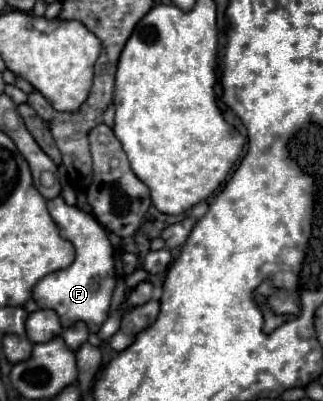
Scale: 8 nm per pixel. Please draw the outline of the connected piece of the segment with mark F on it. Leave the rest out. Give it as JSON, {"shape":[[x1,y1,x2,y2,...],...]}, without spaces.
{"shape":[[54,197,48,201,48,211,56,225,60,227,62,235,72,241,76,249,76,259,70,267,54,271,40,279,34,287,34,301,40,309,52,309,58,313,62,327,70,327,76,321,86,321,90,333,98,333,102,323,108,317,112,291,116,287,114,279,114,251,108,241,104,227,84,209,76,205,66,205,62,197]]}

